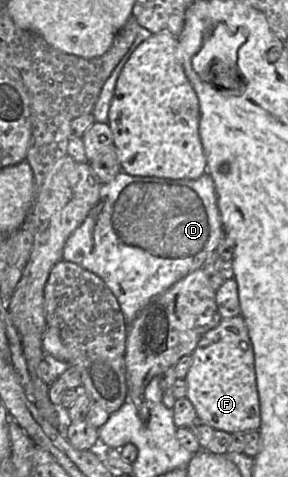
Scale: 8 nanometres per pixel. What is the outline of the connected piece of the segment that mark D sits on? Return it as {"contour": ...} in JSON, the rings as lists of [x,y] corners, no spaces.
{"contour":[[[207,170],[197,180],[171,180],[157,177],[140,177],[121,172],[109,183],[102,184],[100,200],[89,212],[83,223],[75,229],[67,239],[63,250],[63,260],[77,263],[103,280],[117,298],[125,322],[129,326],[153,296],[171,287],[189,273],[201,268],[208,255],[216,249],[223,237],[225,237],[225,234],[218,207],[217,192],[214,180]]]}

